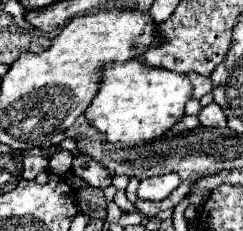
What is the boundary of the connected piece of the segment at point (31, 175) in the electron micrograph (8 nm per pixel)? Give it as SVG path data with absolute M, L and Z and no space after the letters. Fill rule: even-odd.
M23 156L21 176L26 180L33 180L40 172L49 170L49 159L40 156Z

